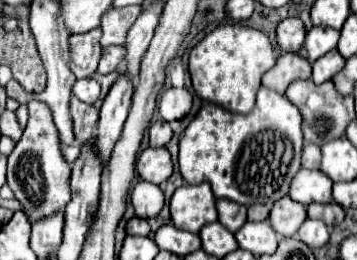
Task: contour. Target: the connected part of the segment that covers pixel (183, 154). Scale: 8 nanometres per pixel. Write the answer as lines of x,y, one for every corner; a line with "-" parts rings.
261,86
257,92
257,104
249,114
233,114
211,102
203,104
199,114
185,128
183,138
179,142
179,166
181,176
187,184
209,182
215,198
229,198
243,206
251,206
257,202
273,206
279,198
287,196
291,178
301,168
301,148
301,112
283,94

